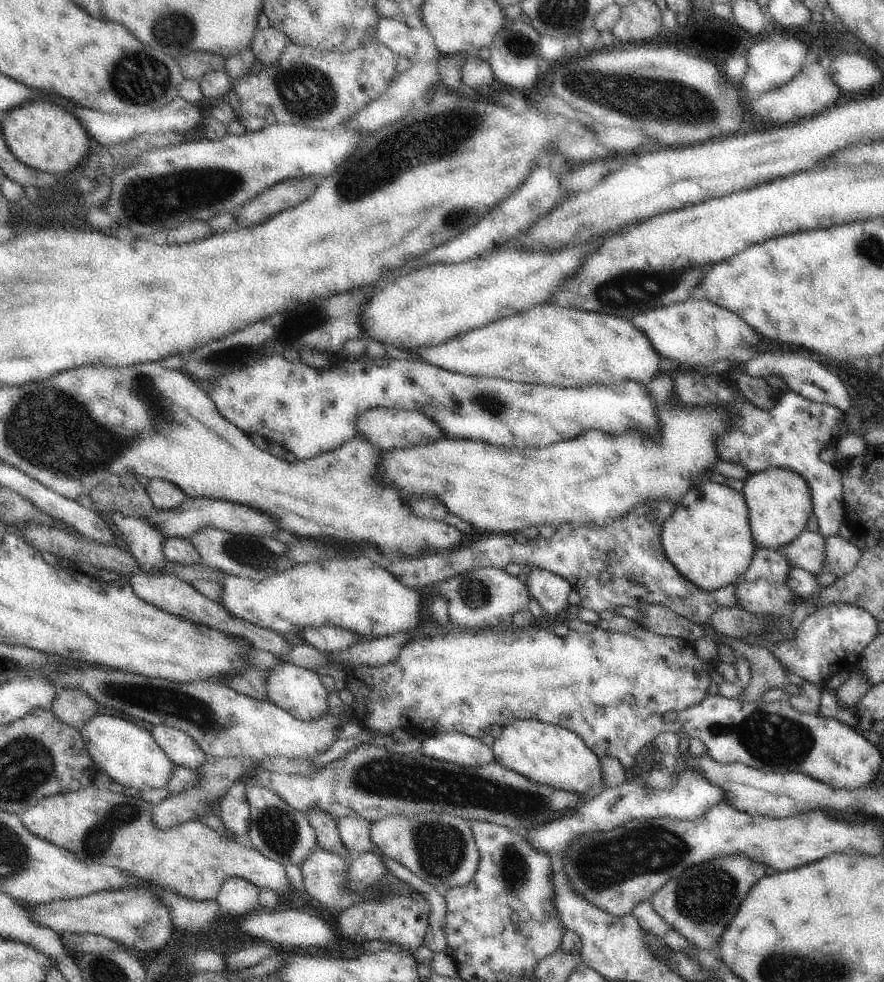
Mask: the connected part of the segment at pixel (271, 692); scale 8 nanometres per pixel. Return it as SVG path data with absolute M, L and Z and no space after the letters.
M287 661L284 664L281 662L266 671L267 701L269 698L270 704L282 708L284 712L288 712L300 720L316 720L328 712L329 692L326 690L326 686L320 682L320 676L316 671L296 666Z

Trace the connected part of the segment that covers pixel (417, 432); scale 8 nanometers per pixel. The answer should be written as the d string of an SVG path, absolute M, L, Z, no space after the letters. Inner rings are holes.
M376 407L360 414L356 420L356 435L364 436L368 442L381 453L388 452L388 450L404 450L404 448L414 448L420 444L432 444L438 439L442 439L444 432L442 428L430 420L428 416L424 416L418 410L392 410L384 407Z

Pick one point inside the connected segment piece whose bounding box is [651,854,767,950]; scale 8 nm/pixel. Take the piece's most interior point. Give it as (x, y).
(699, 904)

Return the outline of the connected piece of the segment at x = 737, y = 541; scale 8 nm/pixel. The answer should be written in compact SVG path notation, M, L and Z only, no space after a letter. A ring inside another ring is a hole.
M712 482L688 490L678 508L666 520L661 543L676 570L686 580L708 592L736 584L748 570L756 552L750 530L750 510L744 496L724 484L720 486Z

